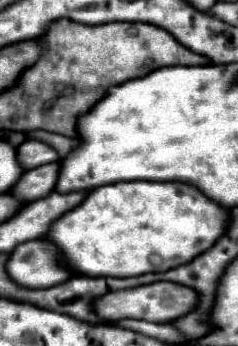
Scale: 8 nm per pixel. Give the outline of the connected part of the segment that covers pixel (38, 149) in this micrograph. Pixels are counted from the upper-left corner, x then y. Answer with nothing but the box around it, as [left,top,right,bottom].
[19,138,59,170]

